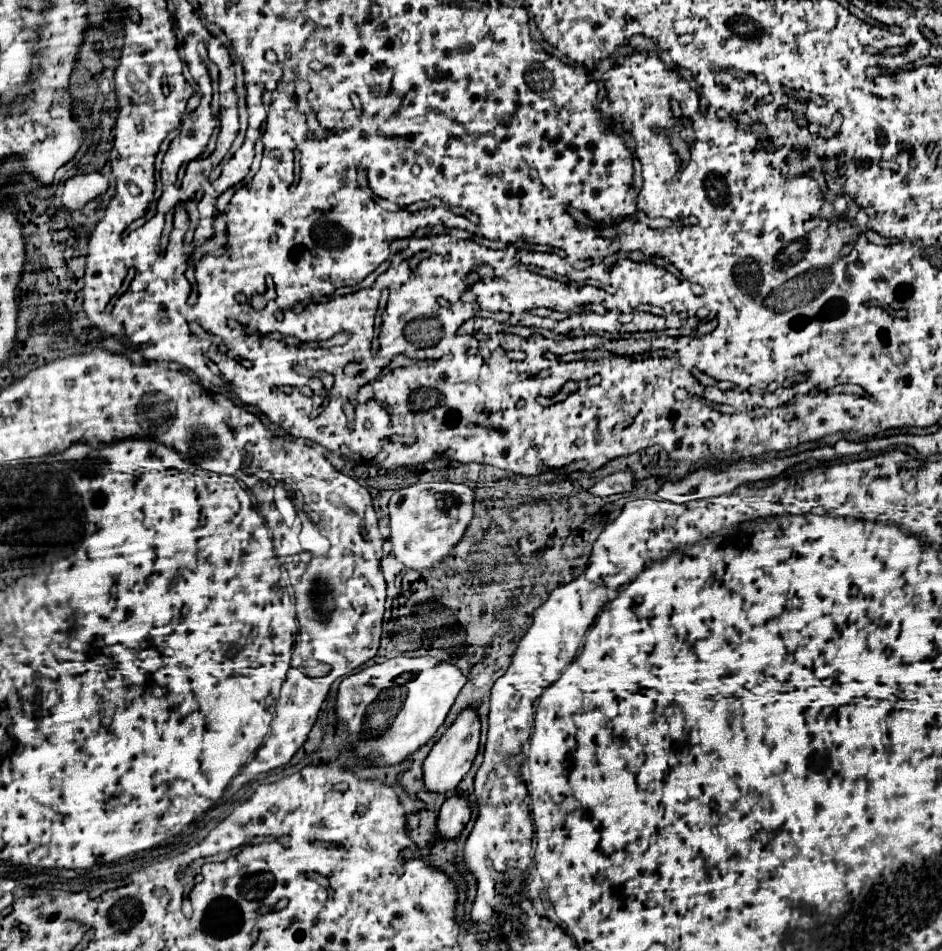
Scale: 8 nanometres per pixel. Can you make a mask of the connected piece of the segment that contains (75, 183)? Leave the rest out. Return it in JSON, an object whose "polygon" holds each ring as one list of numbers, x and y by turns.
{"polygon":[[97,172,91,174,77,174,73,178,67,180,65,190,63,190,63,208,65,210,79,210,83,208,89,200,97,198,99,194,103,194,107,190,109,182,107,178,103,178]]}

